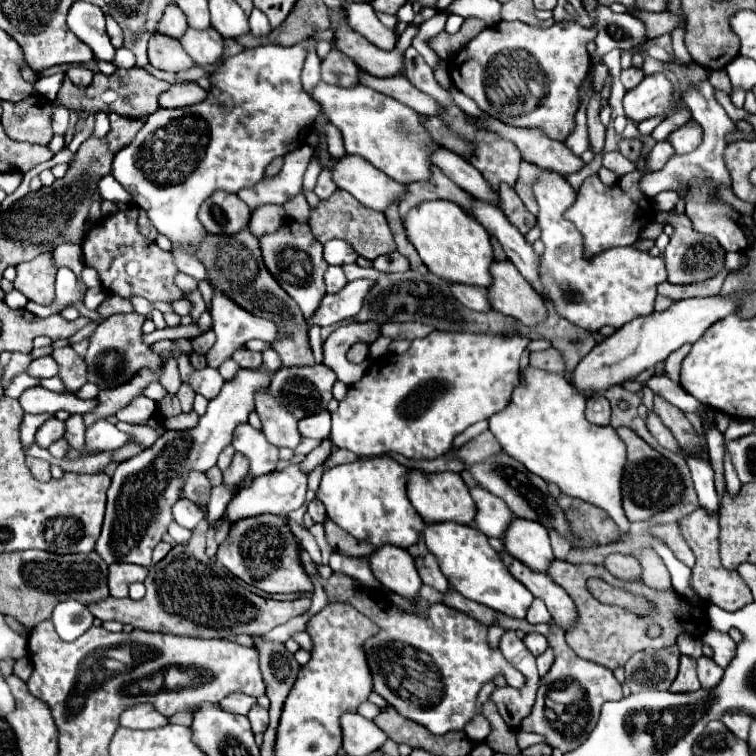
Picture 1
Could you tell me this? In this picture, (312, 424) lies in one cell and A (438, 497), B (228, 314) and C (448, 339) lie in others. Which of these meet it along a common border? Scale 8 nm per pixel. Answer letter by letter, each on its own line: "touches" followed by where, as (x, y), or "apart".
A: apart
B: apart
C: touches (331, 425)

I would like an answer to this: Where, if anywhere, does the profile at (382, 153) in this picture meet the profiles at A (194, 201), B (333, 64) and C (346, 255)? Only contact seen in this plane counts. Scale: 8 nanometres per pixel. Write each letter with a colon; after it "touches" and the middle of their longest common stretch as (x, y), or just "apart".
A: touches (316, 101)
B: touches (339, 85)
C: apart

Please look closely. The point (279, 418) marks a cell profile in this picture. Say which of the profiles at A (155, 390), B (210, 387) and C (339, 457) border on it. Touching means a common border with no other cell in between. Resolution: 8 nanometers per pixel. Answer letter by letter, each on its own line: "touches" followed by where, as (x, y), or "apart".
A: apart
B: apart
C: apart

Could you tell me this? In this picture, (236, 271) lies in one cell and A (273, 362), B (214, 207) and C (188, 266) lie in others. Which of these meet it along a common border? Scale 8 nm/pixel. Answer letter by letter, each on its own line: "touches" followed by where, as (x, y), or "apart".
A: touches (278, 355)
B: touches (227, 234)
C: touches (204, 265)

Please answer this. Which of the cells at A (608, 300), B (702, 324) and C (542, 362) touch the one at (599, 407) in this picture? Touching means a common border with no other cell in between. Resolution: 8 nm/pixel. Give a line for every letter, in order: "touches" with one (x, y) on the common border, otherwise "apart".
A: apart
B: touches (594, 393)
C: apart

